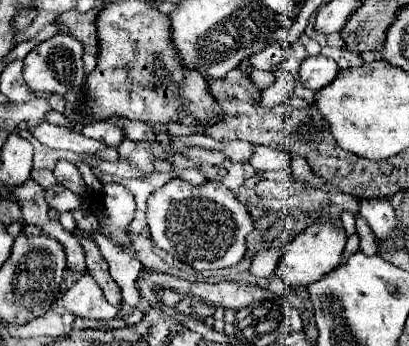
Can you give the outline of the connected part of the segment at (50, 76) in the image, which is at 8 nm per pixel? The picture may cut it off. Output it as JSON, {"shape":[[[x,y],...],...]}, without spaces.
{"shape":[[[56,34],[44,42],[38,42],[24,58],[24,80],[36,92],[68,94],[70,90],[84,84],[84,64],[82,64],[82,44],[66,34]]]}

